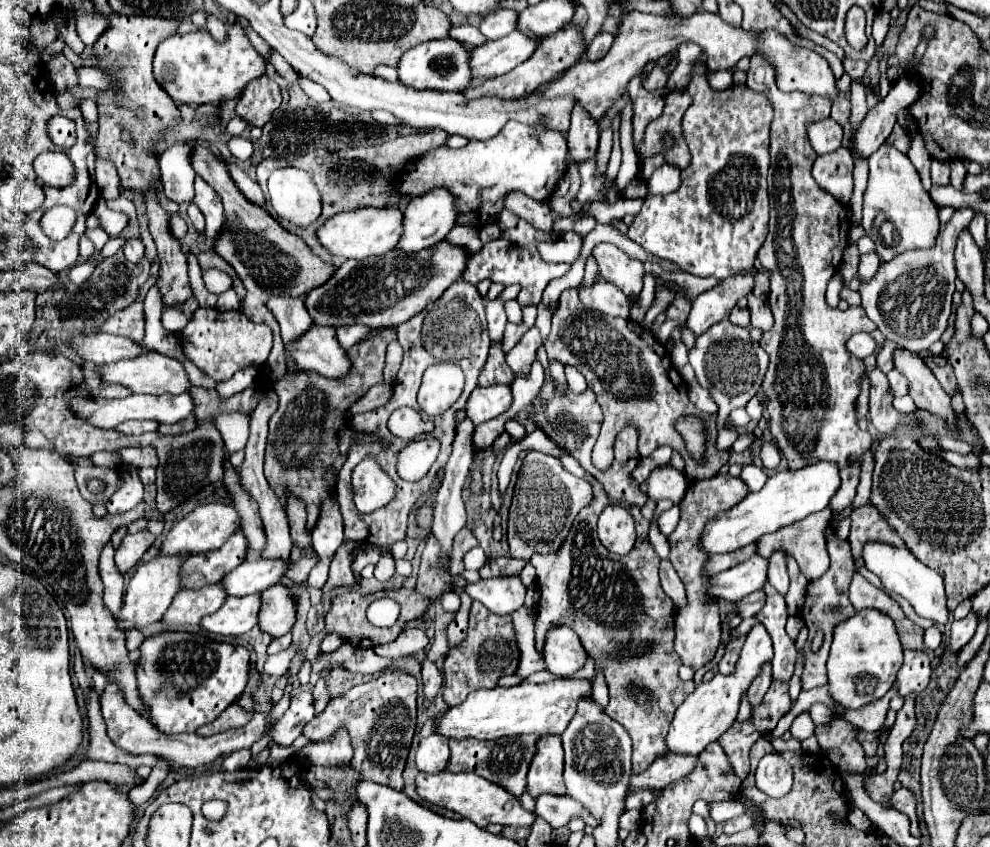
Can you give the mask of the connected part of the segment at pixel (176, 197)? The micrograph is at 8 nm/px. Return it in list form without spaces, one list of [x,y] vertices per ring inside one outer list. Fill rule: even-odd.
[[[174,144],[160,156],[160,176],[168,200],[180,204],[194,198],[196,174],[190,166],[190,144]]]

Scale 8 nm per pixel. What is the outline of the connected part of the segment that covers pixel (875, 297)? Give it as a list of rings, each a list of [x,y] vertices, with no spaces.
[[[956,208],[950,222],[940,226],[936,244],[932,248],[898,254],[878,268],[874,280],[860,284],[862,306],[886,340],[892,340],[914,354],[926,354],[930,344],[940,340],[952,314],[952,294],[956,280],[954,246],[958,234],[972,222],[972,216],[972,208]]]

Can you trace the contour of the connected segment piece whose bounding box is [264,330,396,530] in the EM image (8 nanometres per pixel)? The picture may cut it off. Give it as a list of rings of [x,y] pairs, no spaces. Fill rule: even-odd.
[[[380,330],[380,336],[374,338],[374,342],[364,342],[346,350],[350,358],[350,370],[342,378],[328,380],[314,372],[298,372],[286,374],[276,380],[280,406],[270,418],[264,474],[272,490],[282,498],[284,504],[288,492],[298,494],[298,498],[306,502],[310,530],[318,520],[322,498],[326,498],[328,494],[328,486],[322,474],[328,468],[334,468],[338,472],[346,460],[350,444],[354,442],[354,432],[348,428],[346,410],[350,404],[360,400],[372,386],[384,382],[382,370],[386,360],[386,346],[392,338],[396,338],[394,330]]]

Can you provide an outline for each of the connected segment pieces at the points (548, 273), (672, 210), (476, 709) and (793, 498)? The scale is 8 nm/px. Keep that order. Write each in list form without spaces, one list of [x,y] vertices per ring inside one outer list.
[[[518,222],[516,228],[510,228],[510,230],[504,230],[502,236],[498,240],[492,240],[488,242],[482,252],[474,254],[468,258],[466,262],[466,268],[462,272],[462,280],[470,282],[470,284],[478,284],[482,280],[492,280],[492,282],[500,282],[500,284],[520,284],[522,290],[518,294],[518,304],[520,308],[524,306],[534,306],[540,302],[542,298],[542,292],[544,288],[548,286],[550,280],[554,278],[560,278],[564,276],[570,266],[568,264],[552,264],[552,262],[544,262],[538,258],[538,250],[536,250],[536,244],[540,240],[550,240],[548,234],[542,234],[538,230],[534,230],[528,222]]]
[[[703,53],[700,58],[698,58],[696,66],[692,68],[694,74],[692,74],[692,80],[690,80],[690,84],[688,84],[688,92],[690,92],[690,96],[694,98],[694,102],[692,102],[690,110],[686,110],[682,124],[684,124],[684,138],[686,138],[688,148],[690,148],[690,152],[692,152],[692,162],[690,162],[688,168],[682,170],[682,186],[680,186],[680,190],[676,190],[674,194],[666,194],[666,196],[648,196],[648,198],[644,200],[644,204],[642,204],[640,214],[634,218],[632,226],[628,228],[626,236],[628,236],[630,240],[634,240],[636,244],[640,244],[648,254],[652,254],[652,256],[656,256],[656,258],[660,258],[660,260],[668,260],[668,262],[676,264],[676,266],[678,266],[680,270],[684,270],[684,272],[690,272],[690,274],[694,274],[694,276],[716,276],[716,278],[724,280],[724,278],[734,278],[734,276],[738,276],[738,274],[742,274],[742,272],[748,272],[748,270],[754,266],[754,258],[756,258],[756,254],[758,254],[758,250],[760,250],[760,246],[762,246],[762,242],[764,242],[764,238],[766,238],[766,230],[768,230],[768,212],[770,212],[770,206],[768,206],[768,190],[766,190],[766,174],[768,174],[768,168],[770,168],[768,132],[770,132],[772,106],[770,106],[770,102],[766,100],[764,94],[758,94],[758,92],[750,90],[748,86],[740,86],[740,84],[736,84],[736,86],[732,86],[732,88],[728,88],[728,90],[724,90],[724,92],[714,92],[705,77],[707,72],[706,60],[707,56]]]
[[[558,678],[548,684],[530,684],[522,682],[512,688],[492,688],[492,690],[476,690],[462,704],[448,708],[440,716],[434,718],[434,734],[442,734],[446,738],[464,740],[494,740],[500,736],[512,734],[562,734],[574,716],[576,702],[580,696],[592,692],[592,680],[566,680]]]
[[[816,462],[802,470],[776,470],[768,476],[768,482],[758,492],[748,492],[736,506],[718,512],[706,522],[700,536],[700,550],[706,556],[716,556],[724,552],[734,552],[746,544],[756,542],[762,534],[776,532],[788,524],[804,520],[806,516],[824,510],[840,486],[838,466],[834,462]]]

